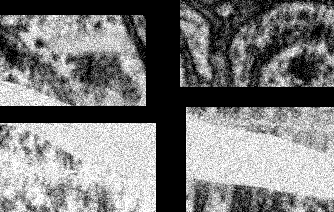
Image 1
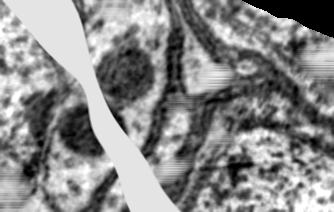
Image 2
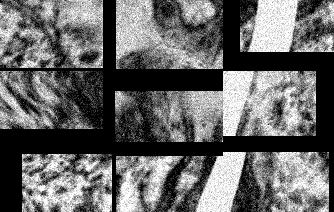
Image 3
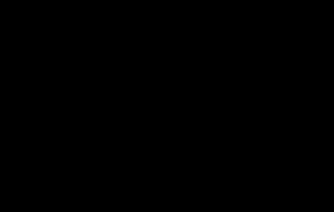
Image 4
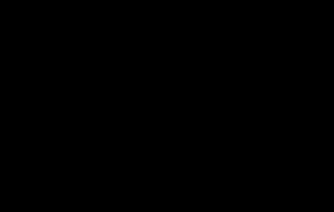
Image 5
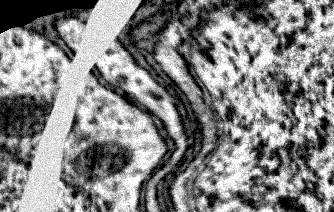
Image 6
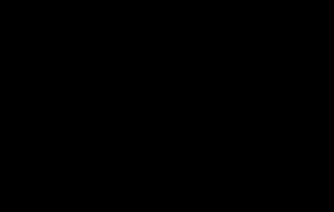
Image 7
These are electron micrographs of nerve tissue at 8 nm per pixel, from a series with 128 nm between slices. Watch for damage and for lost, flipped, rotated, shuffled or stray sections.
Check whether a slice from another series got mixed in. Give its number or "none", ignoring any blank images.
none

